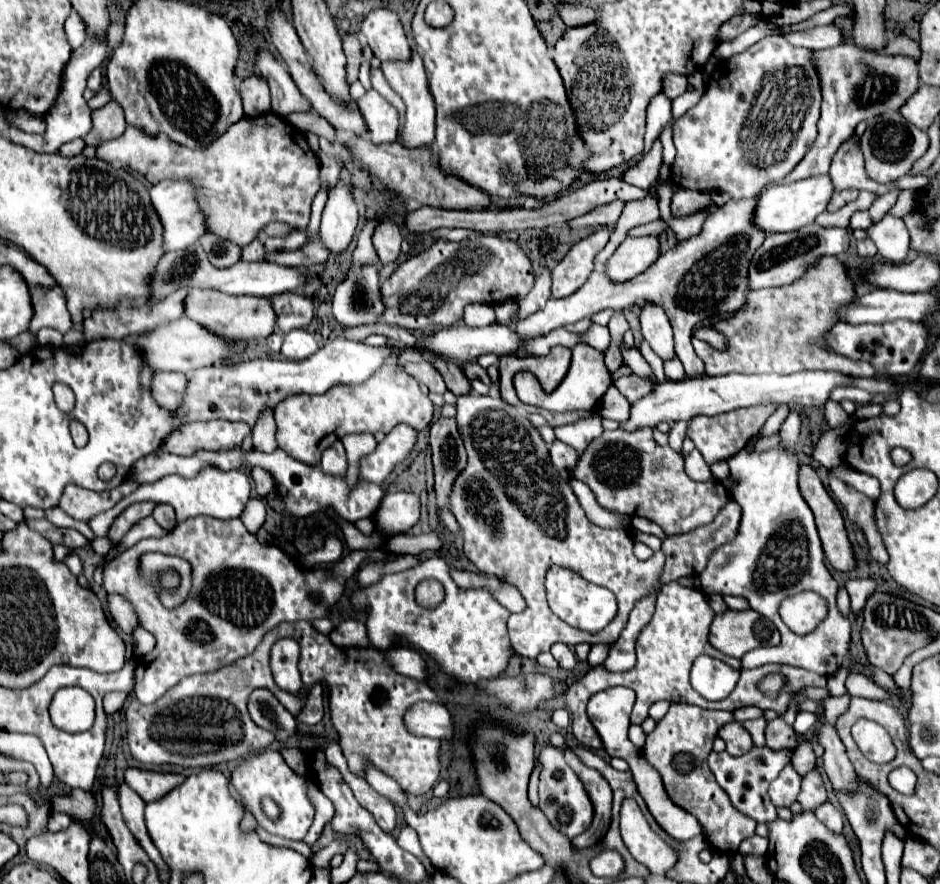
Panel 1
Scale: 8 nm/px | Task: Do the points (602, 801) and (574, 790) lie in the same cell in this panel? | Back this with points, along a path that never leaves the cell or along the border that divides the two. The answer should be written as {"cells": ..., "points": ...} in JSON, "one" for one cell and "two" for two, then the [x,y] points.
{"cells":"two","points":[[565,749],[564,757],[567,764],[583,781],[594,806],[594,818],[591,827],[586,832],[583,832],[583,834],[578,835],[574,840]]}

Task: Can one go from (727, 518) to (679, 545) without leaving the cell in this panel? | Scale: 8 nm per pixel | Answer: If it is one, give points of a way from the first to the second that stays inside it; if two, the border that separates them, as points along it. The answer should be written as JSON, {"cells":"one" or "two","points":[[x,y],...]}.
{"cells":"one","points":[[697,533]]}

